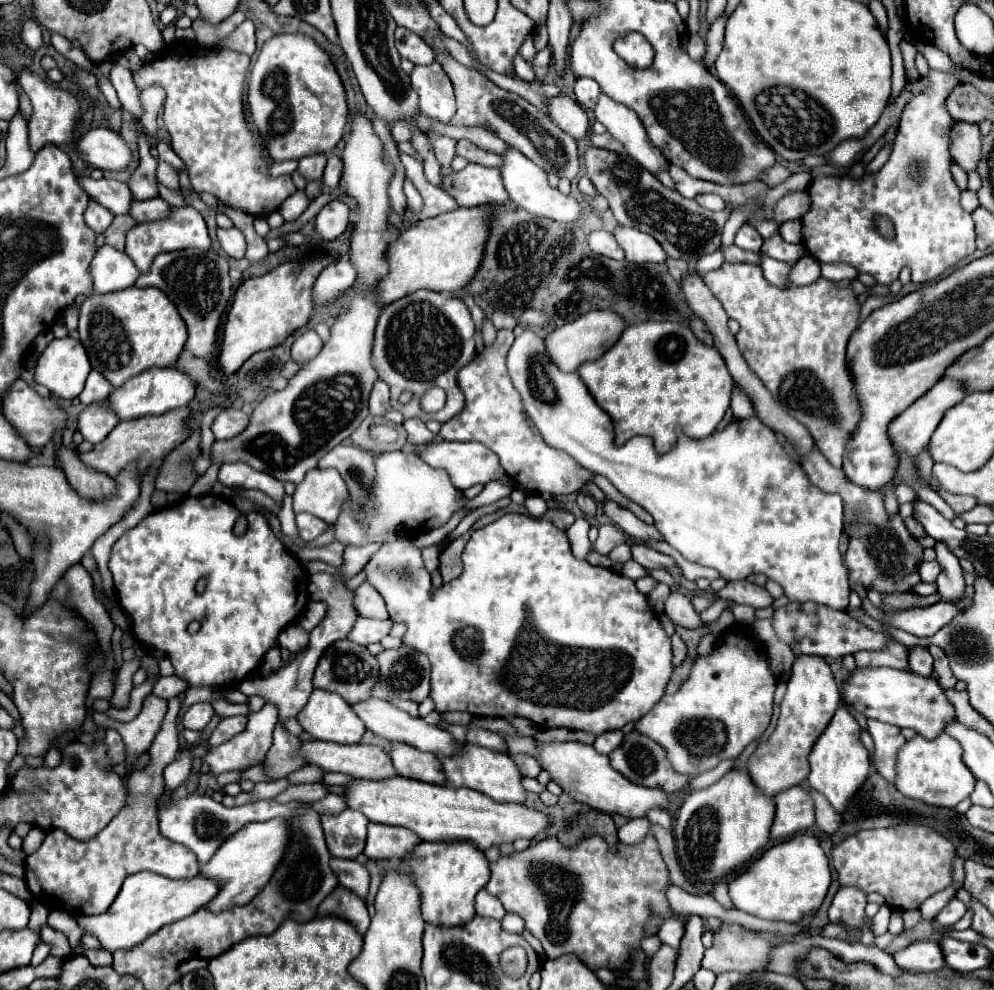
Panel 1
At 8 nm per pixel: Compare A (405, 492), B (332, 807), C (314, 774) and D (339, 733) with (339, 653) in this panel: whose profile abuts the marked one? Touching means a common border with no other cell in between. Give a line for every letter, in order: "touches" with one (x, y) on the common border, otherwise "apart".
A: apart
B: apart
C: apart
D: touches (334, 692)

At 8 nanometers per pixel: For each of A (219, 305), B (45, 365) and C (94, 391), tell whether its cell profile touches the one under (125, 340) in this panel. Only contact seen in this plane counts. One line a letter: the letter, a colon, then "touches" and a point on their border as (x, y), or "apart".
A: touches (165, 296)
B: touches (86, 354)
C: touches (104, 377)

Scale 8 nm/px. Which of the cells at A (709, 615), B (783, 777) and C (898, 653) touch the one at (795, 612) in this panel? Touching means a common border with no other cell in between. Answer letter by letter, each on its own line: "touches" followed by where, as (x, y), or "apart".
A: apart
B: touches (811, 655)
C: touches (875, 650)

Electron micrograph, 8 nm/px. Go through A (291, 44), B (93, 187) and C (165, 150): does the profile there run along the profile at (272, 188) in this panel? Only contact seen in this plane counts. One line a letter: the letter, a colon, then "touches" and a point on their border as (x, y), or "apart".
A: touches (263, 146)
B: apart
C: touches (177, 155)

